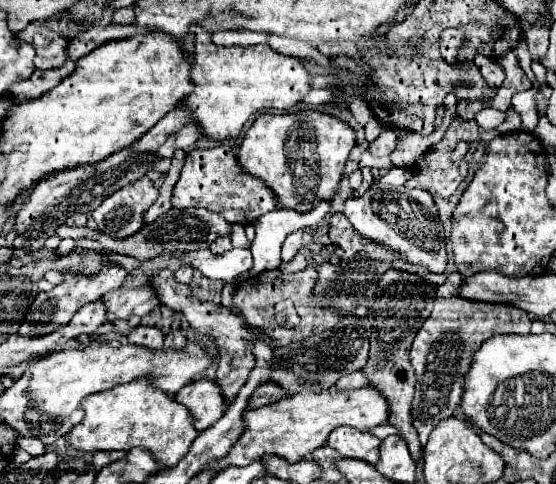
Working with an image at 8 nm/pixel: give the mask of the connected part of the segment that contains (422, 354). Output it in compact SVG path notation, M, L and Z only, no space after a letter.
M452 273L444 285L438 287L442 297L436 299L430 317L420 327L414 337L410 349L410 361L416 371L416 393L412 399L412 423L418 431L420 443L426 445L430 431L442 421L454 415L462 397L462 379L470 369L470 357L478 347L498 333L512 335L528 335L530 333L530 317L524 311L518 311L510 305L490 305L468 301L456 295L458 283L462 283L462 275Z

